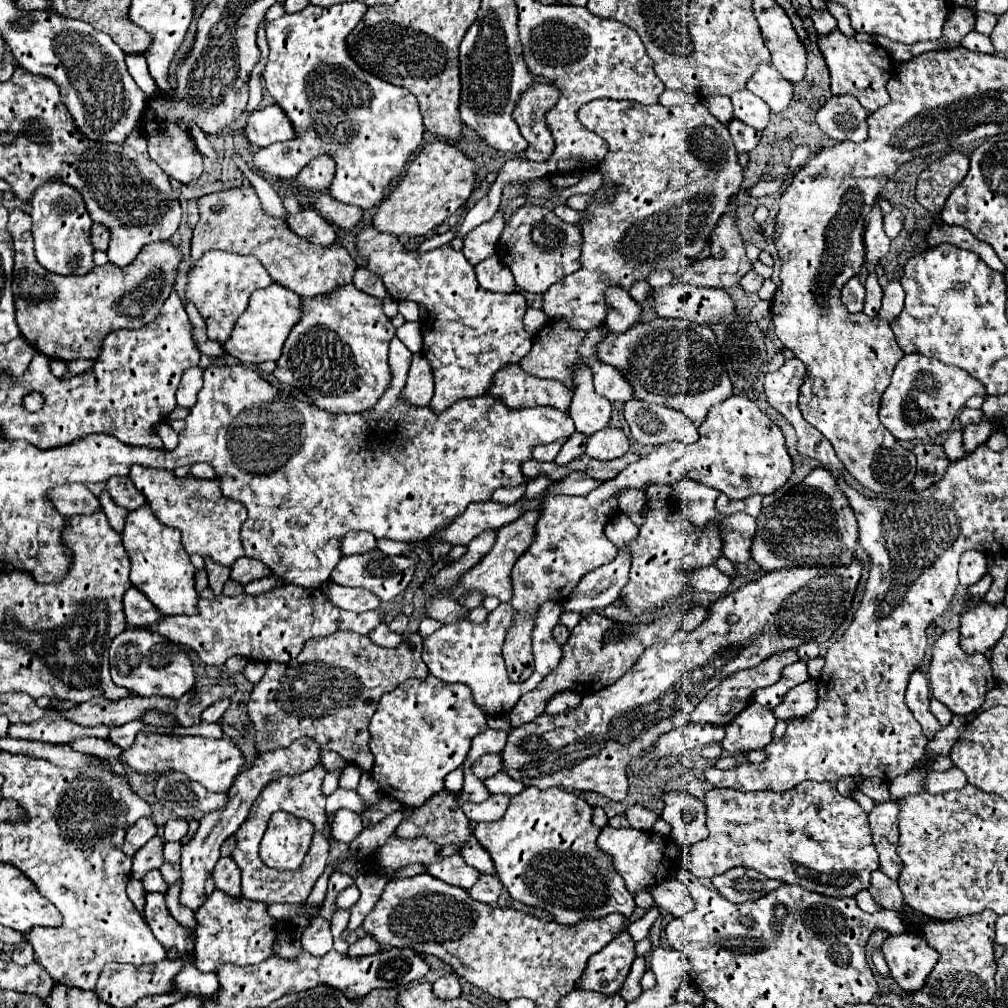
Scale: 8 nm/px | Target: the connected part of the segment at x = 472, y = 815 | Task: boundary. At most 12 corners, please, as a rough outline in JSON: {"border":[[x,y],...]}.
{"border":[[461,791],[452,794],[469,820],[495,822],[505,814],[507,796],[495,796],[481,804],[460,802]]}

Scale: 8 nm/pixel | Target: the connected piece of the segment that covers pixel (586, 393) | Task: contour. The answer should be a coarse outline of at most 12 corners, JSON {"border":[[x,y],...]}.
{"border":[[589,366],[573,368],[569,416],[589,436],[609,426],[611,402],[593,392]]}

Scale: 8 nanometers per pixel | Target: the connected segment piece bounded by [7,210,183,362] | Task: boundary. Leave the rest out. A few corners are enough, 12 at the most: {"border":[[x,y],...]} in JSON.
{"border":[[13,210],[13,296],[33,348],[97,358],[171,294],[181,250],[143,246],[125,268],[55,276]]}

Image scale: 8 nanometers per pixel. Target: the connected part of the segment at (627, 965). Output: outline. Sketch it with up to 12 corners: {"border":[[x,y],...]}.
{"border":[[623,930],[589,958],[577,988],[617,994],[635,960]]}

